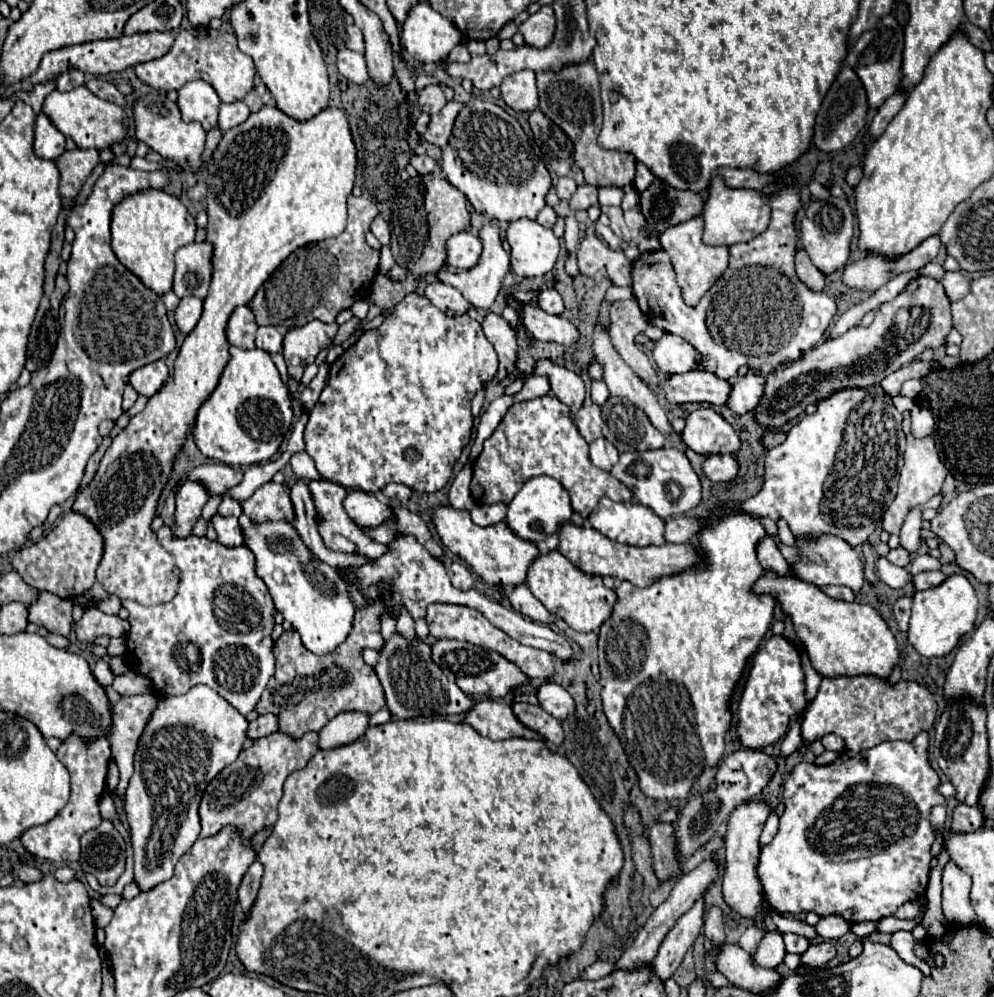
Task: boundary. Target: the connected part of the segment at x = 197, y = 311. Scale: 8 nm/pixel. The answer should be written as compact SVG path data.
M195 296L181 298L181 304L175 310L177 328L181 332L189 334L195 328L195 324L199 322L199 318L201 318L201 310L203 310L203 300L201 298L195 298Z

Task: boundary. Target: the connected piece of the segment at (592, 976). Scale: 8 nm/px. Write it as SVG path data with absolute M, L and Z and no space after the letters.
M597 960L595 964L591 964L587 970L585 970L585 978L589 980L599 980L607 974L611 974L615 968L615 962L603 962L603 960Z

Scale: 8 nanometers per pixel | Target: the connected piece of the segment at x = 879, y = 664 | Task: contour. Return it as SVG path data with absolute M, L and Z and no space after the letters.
M763 572L763 576L753 584L751 592L773 596L785 616L793 620L795 632L803 642L813 668L821 676L859 676L873 674L887 678L899 662L897 640L891 634L885 620L875 612L875 608L861 602L831 600L821 588L811 582L799 580L795 576L775 576L775 572Z

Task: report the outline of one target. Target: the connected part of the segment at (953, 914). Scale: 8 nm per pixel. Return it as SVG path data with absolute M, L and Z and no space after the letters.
M949 860L941 872L941 882L943 882L943 912L947 922L955 928L977 926L975 910L969 898L971 878Z

